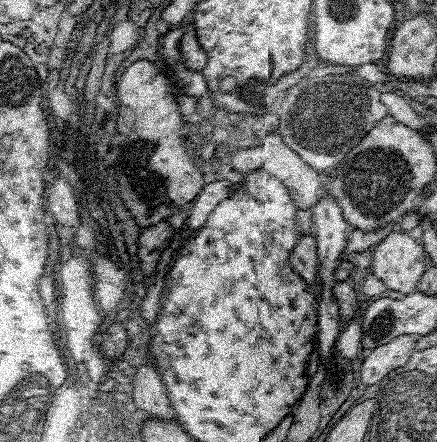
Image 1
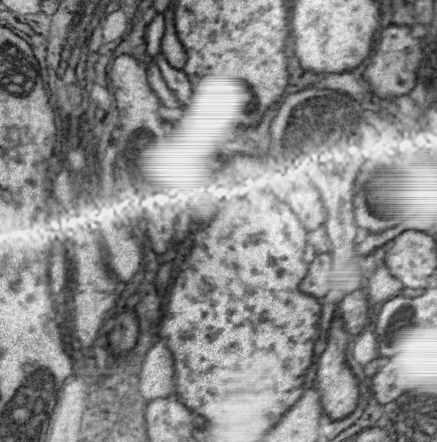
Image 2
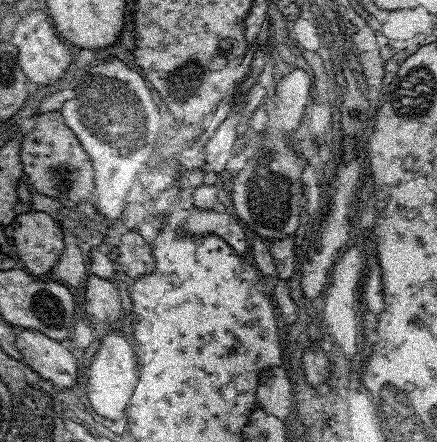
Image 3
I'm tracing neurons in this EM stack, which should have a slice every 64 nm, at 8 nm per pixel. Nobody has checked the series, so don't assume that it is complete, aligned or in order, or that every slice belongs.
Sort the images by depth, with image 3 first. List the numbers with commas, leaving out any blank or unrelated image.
3, 2, 1

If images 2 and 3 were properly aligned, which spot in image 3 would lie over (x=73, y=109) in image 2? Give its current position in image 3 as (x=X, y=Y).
(x=351, y=127)

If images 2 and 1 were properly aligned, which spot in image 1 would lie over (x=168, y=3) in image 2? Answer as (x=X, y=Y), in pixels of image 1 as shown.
(x=187, y=7)

